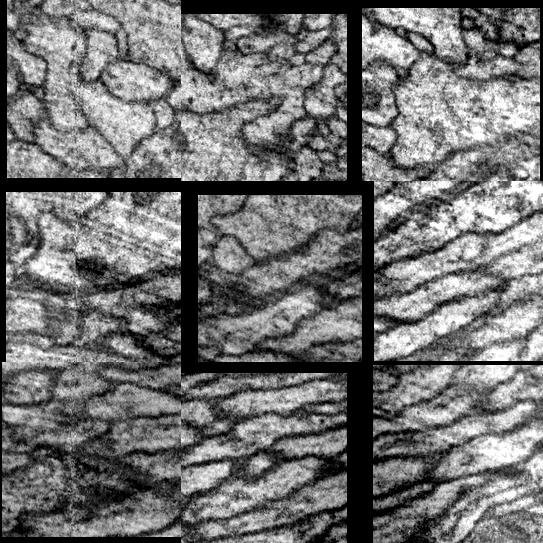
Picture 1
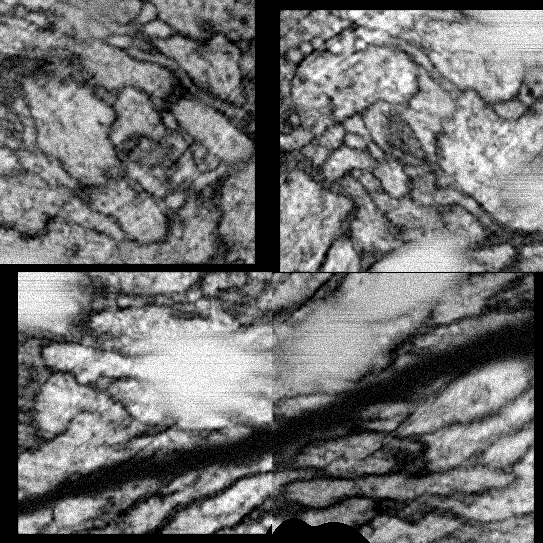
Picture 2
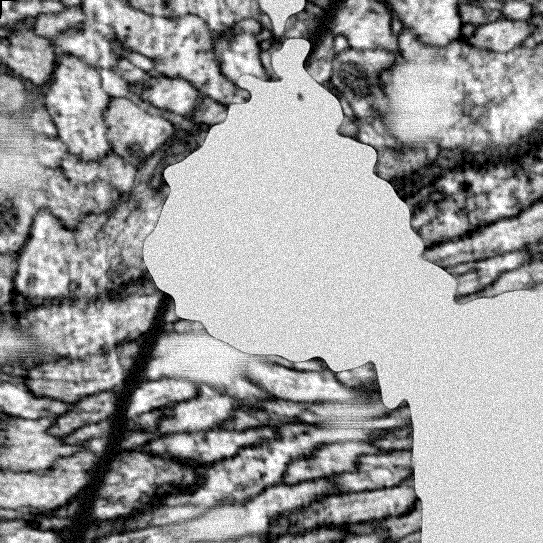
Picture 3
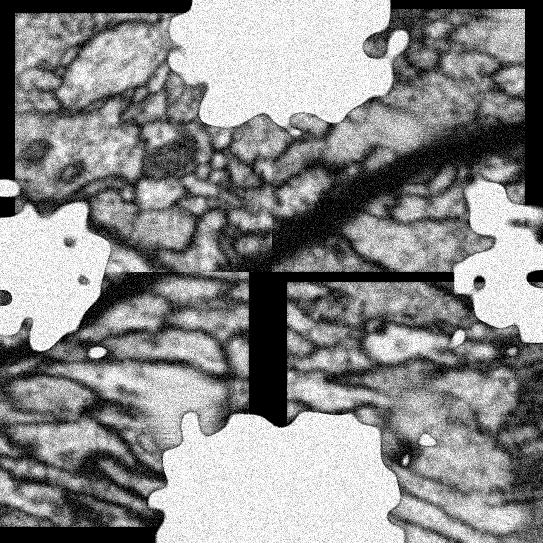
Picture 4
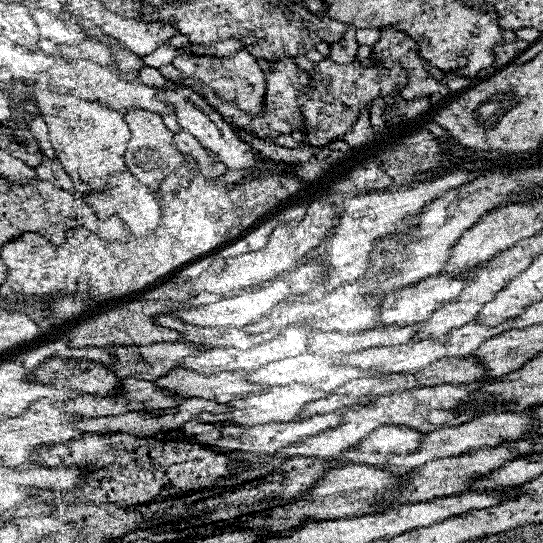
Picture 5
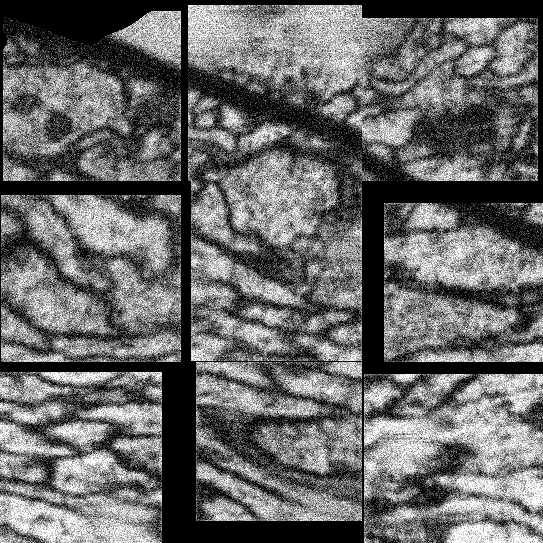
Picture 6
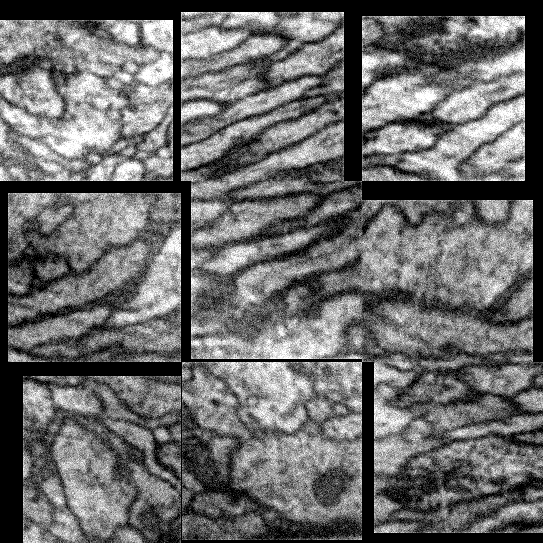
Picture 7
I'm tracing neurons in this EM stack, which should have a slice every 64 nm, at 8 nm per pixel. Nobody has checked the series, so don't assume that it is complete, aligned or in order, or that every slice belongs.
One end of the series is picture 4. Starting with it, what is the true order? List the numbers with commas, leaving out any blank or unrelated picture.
4, 6, 2, 5, 7, 3, 1

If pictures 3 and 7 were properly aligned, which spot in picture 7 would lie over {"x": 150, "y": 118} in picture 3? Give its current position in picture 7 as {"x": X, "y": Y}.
{"x": 156, "y": 483}

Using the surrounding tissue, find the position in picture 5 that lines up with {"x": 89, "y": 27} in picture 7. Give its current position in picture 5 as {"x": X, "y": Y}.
{"x": 284, "y": 5}

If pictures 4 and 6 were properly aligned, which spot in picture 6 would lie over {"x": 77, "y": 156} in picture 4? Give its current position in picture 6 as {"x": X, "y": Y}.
{"x": 62, "y": 112}

